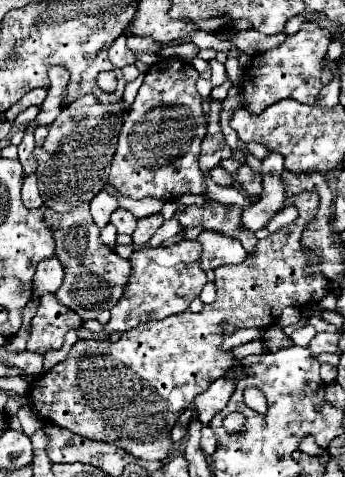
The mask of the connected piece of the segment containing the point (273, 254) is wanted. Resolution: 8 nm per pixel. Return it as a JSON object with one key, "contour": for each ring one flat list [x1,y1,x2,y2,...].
{"contour":[[301,193,301,195,295,195,295,197,293,197,293,205,299,209,299,217,297,217,291,225,285,225,285,227,281,227,277,233,271,233,267,239,259,241,257,247,255,247,255,253,253,253,253,255,247,255,247,259,245,259,243,263,239,263,239,265,221,265,221,267,215,271,217,301,215,301,213,305,205,305,203,311,199,311,199,313,185,311,185,313,177,313,177,315,173,315,173,317,165,317,163,321,139,323,135,329,123,333,123,337,121,337,119,343,111,343,111,341,77,341,77,343,71,347,71,353,69,353,67,361,55,365,49,373,37,377,37,379,31,383,31,387,29,387,29,399,33,401,33,405,35,405,37,413,41,415,41,419,47,419,47,421,51,421,51,423,57,423,59,427,65,427,65,429,69,429,69,431,73,431,73,433,77,433,77,435,83,435,83,437,87,437,87,439,91,439,91,441,115,443,117,446,133,455,133,457,139,459,149,459,149,461,165,459,167,453,169,453,169,445,171,445,169,433,171,433,171,429,175,427,179,415,181,415,185,409,189,409,191,403,193,403,193,399,195,399,199,393,203,393,215,379,219,379,219,377,229,369,229,365,233,363,233,355,231,355,229,351,221,351,221,349,219,349,219,347,221,347,221,341,223,341,223,329,225,329,227,325,265,329,265,327,271,327,271,325,277,321,277,317,281,315,281,311,283,311,285,307,289,307,289,305,291,305,291,307,315,307,315,305,321,301,321,297,327,295,327,279,325,279,323,275,307,275,307,271,305,271,305,269,307,269,307,261,313,259,315,253,305,253,305,251,301,249,301,233,303,233,303,229,309,225,309,221,315,217,317,205,319,205,317,201,319,201,319,199,317,199,317,193]]}

